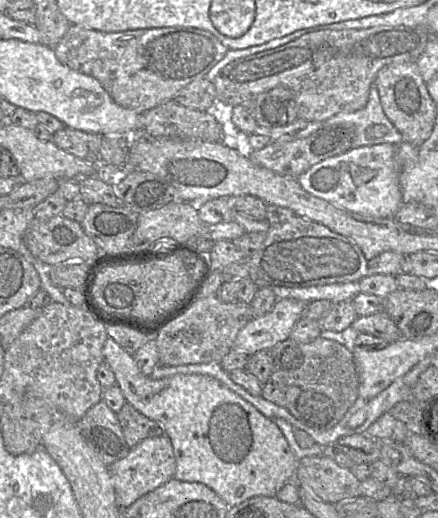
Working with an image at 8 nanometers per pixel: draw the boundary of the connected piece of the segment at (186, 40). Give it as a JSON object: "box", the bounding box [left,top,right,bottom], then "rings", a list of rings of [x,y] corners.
{"box":[54,25,230,114],"rings":[[[70,25],[54,47],[60,62],[69,68],[97,79],[112,99],[124,108],[138,114],[173,99],[189,83],[205,78],[209,70],[230,50],[212,33],[193,27],[161,27],[119,32],[103,32]]]}

